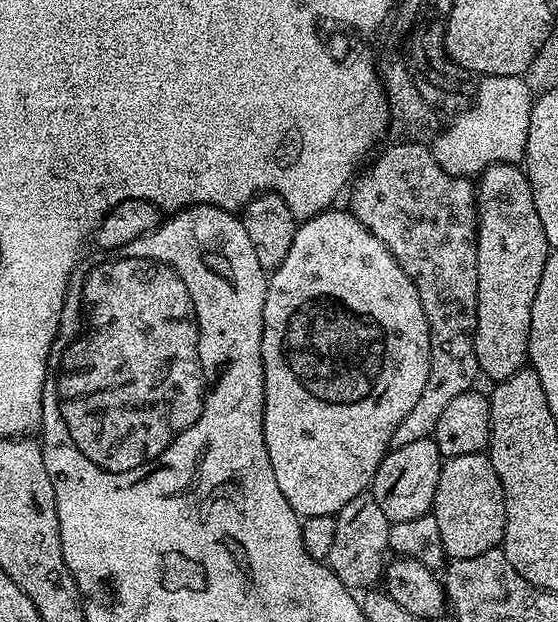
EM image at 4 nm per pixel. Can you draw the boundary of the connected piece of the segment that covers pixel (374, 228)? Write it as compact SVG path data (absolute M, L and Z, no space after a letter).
M394 144L386 152L382 153L368 169L366 168L367 167L355 177L354 183L351 185L350 193L352 192L352 197L349 198L349 205L347 204L347 207L350 209L352 216L358 218L358 222L360 222L362 226L366 226L366 230L370 230L370 234L374 234L374 238L378 238L388 247L390 254L398 262L398 266L402 266L402 270L406 270L406 274L409 278L416 283L418 298L422 302L422 310L426 314L426 322L430 326L430 378L426 378L426 387L422 389L422 394L418 397L418 402L414 402L414 407L410 410L410 414L406 414L406 418L402 418L402 422L398 422L398 430L394 430L394 438L392 439L391 447L397 448L398 446L407 446L409 442L422 442L423 440L435 437L438 418L442 418L446 406L450 406L450 402L454 402L454 398L458 398L458 394L473 391L475 384L472 383L475 382L476 376L479 377L481 375L480 367L478 366L478 358L474 350L476 311L478 310L476 184L467 176L446 174L446 170L443 166L433 158L431 147L424 145L423 148L420 144Z

